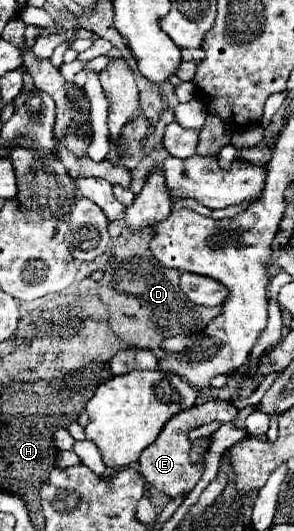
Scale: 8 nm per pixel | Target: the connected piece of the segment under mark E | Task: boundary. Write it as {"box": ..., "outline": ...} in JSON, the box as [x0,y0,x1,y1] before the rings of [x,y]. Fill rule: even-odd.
{"box":[139,400,237,498],"outline":[[[211,400],[211,402],[205,402],[201,406],[193,406],[189,408],[189,412],[181,412],[181,416],[175,416],[173,420],[169,420],[169,424],[163,428],[157,444],[149,446],[143,454],[141,454],[141,460],[139,460],[139,468],[141,468],[141,474],[143,478],[155,486],[159,492],[163,492],[165,496],[173,498],[173,496],[179,496],[179,494],[187,494],[193,490],[193,486],[199,482],[201,474],[203,474],[203,460],[199,464],[191,464],[189,462],[189,448],[191,448],[191,442],[187,438],[187,432],[193,430],[195,426],[201,426],[201,424],[209,424],[211,420],[221,420],[221,422],[231,422],[235,420],[237,416],[237,410],[223,402],[223,400]]]}

